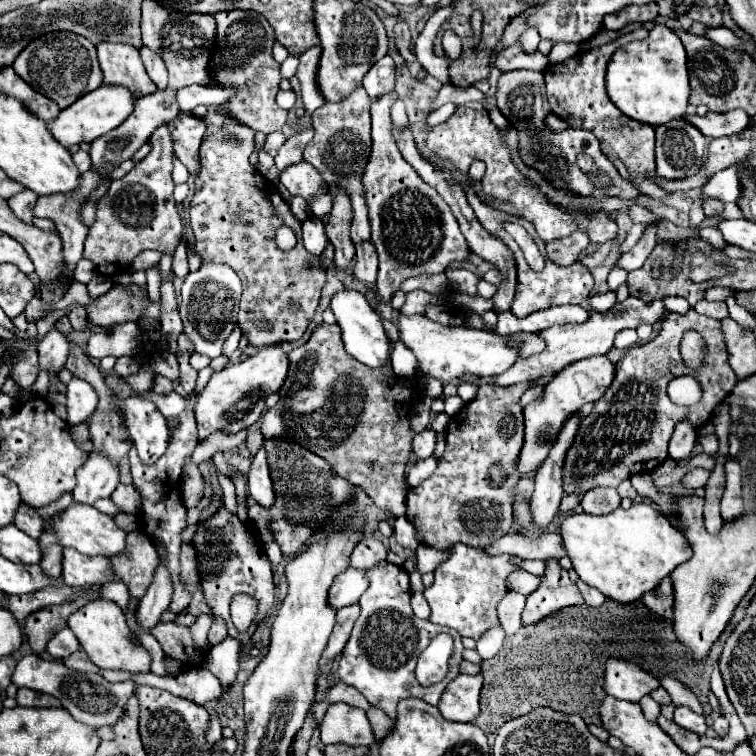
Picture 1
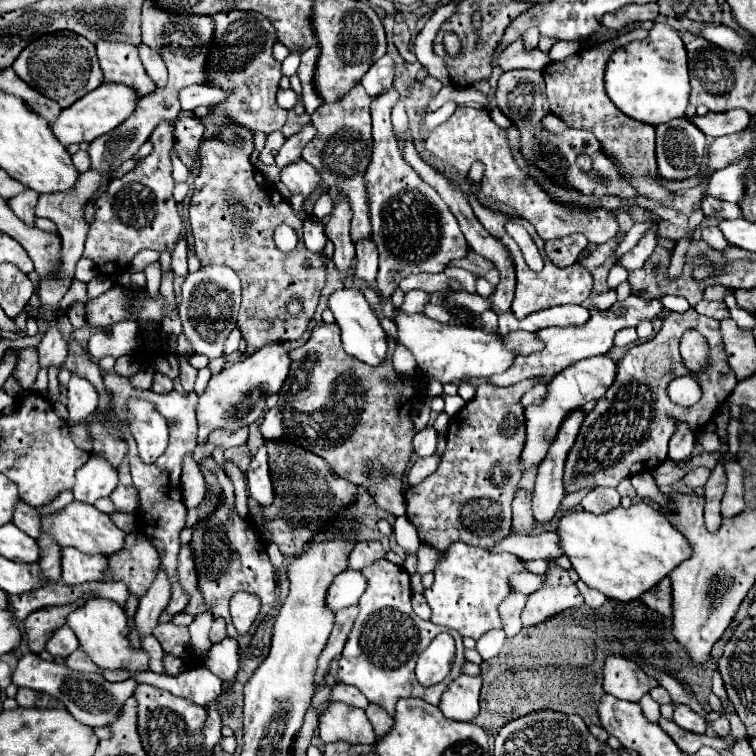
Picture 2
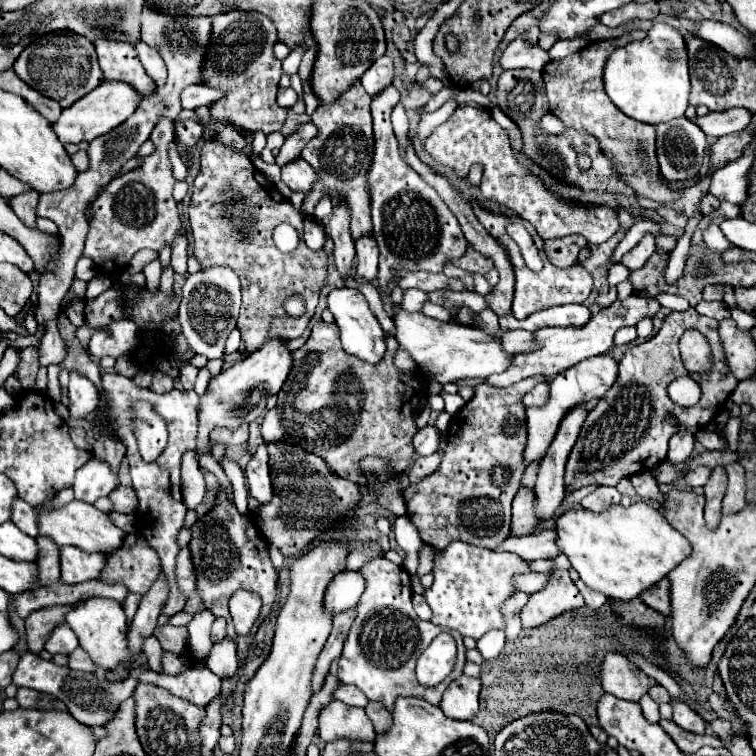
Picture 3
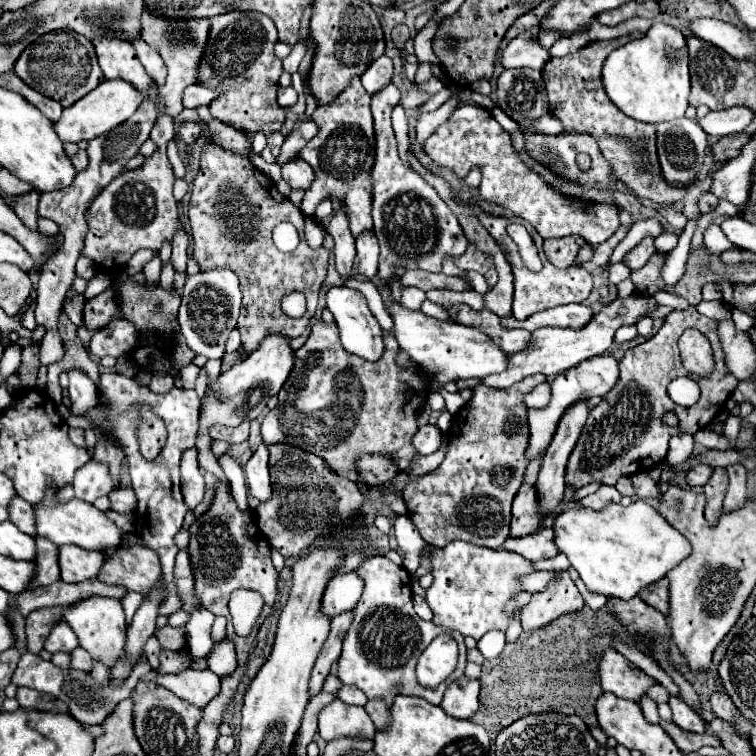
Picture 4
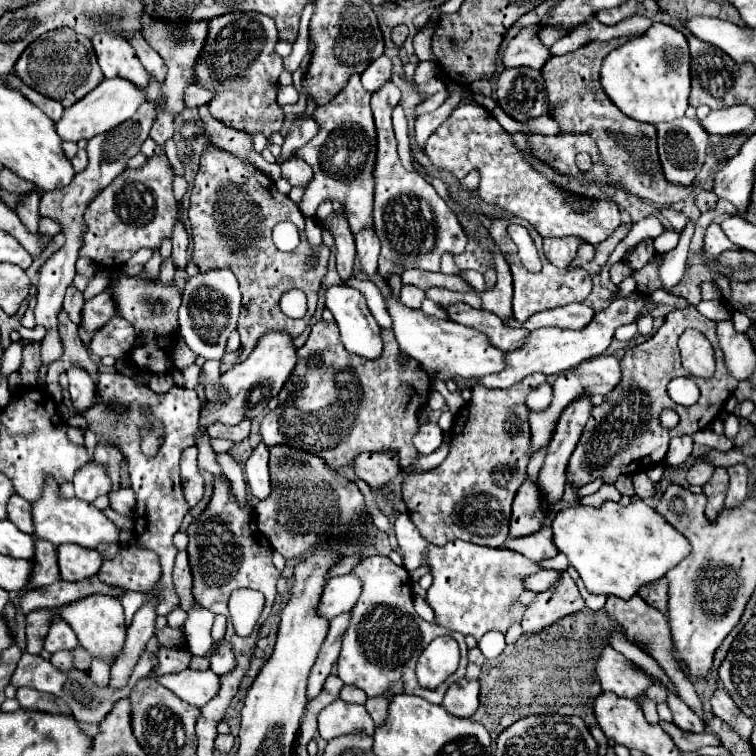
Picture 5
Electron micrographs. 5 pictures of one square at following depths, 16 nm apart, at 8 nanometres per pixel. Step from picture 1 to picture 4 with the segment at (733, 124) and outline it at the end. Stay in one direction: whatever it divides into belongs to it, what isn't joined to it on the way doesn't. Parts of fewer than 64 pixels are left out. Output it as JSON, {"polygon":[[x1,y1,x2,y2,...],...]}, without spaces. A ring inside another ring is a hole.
{"polygon":[[734,106,720,112,710,112,708,116,698,118,698,124,700,128,704,128,708,136,728,136,734,132,746,130,752,118,754,118,754,112,750,108]]}

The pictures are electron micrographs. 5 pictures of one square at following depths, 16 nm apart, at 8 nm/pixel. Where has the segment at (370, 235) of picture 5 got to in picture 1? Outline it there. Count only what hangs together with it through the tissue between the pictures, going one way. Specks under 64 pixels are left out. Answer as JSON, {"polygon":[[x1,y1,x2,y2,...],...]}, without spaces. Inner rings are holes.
{"polygon":[[362,242,356,246,356,266,354,266,354,278,364,282,366,286,372,286,376,282,378,272,378,256,370,242]]}

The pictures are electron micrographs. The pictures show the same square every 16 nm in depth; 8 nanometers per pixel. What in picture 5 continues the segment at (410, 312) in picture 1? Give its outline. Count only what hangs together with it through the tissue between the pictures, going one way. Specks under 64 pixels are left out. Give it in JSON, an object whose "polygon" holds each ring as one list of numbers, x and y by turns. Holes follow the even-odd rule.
{"polygon":[[404,286,404,288,402,288,400,302,402,302,406,308,416,310,416,308,420,308,420,304,422,304,424,298,426,298,426,294,424,294,420,288,416,288,416,286]]}

